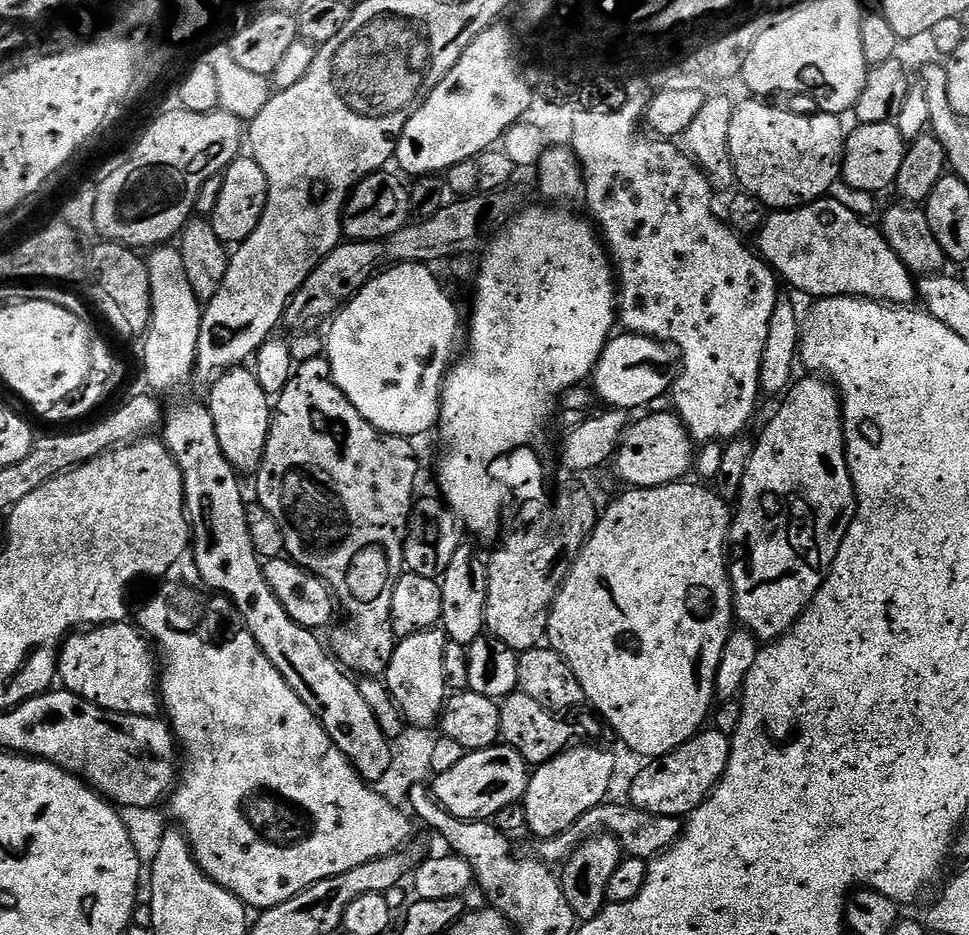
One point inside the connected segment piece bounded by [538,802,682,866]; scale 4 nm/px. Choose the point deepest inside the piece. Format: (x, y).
(641, 834)

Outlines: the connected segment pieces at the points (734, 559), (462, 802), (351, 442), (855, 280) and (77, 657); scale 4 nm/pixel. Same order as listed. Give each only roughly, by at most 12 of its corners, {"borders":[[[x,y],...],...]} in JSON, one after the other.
{"borders":[[[797,379],[730,529],[734,616],[786,635],[856,517],[840,394]],[[495,744],[435,773],[454,818],[489,821],[523,799],[530,766]],[[323,355],[275,397],[255,499],[387,673],[420,464]],[[821,198],[776,210],[759,255],[811,298],[918,300],[879,227]],[[135,623],[77,630],[58,680],[108,712],[156,716],[158,656]]]}

